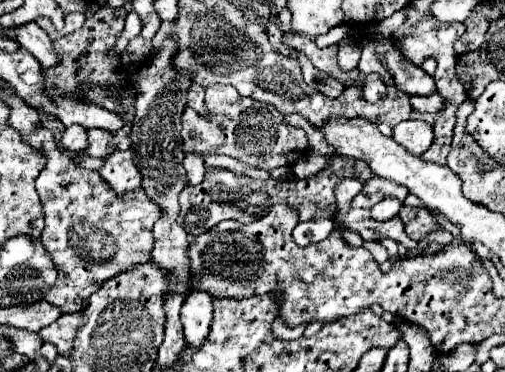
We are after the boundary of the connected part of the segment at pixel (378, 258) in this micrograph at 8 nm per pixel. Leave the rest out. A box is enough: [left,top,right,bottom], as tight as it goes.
[364,241,386,263]

